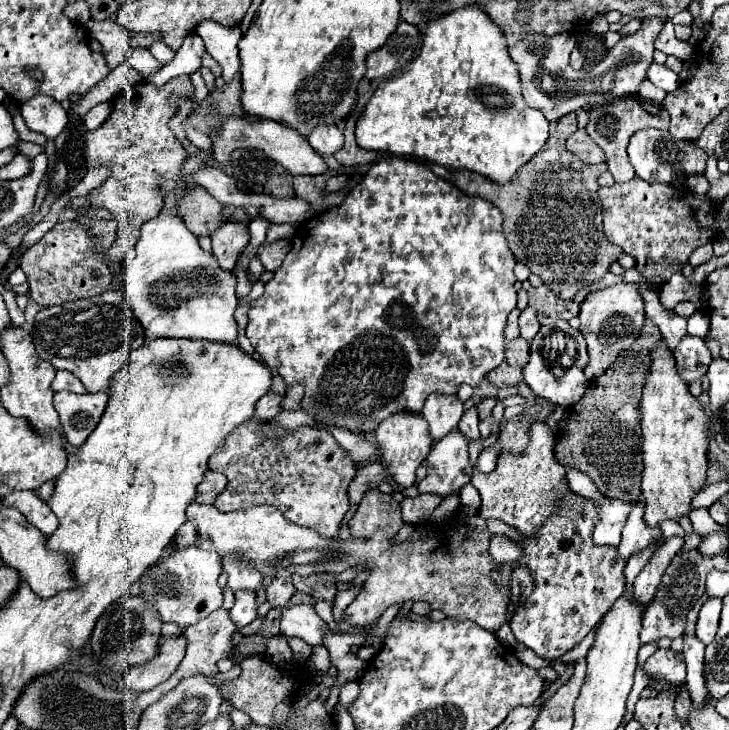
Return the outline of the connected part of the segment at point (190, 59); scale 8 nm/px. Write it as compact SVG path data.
M189 34L183 42L183 46L175 52L175 58L167 64L163 64L159 70L145 76L145 82L155 84L157 88L163 88L171 78L177 78L181 74L193 74L201 68L201 56L203 56L203 40L197 34Z

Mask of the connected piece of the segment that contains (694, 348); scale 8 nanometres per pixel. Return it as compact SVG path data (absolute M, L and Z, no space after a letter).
M685 336L673 350L673 356L677 362L677 372L685 382L701 380L713 360L709 348L705 346L705 340L697 336Z

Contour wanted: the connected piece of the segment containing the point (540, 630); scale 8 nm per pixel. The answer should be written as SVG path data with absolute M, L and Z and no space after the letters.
M571 492L559 512L537 532L537 538L523 538L519 544L525 552L519 566L527 566L533 572L537 586L525 606L515 612L511 630L515 638L539 658L557 660L575 648L625 592L625 560L619 556L617 548L593 544L591 528L595 520L597 508L593 502Z

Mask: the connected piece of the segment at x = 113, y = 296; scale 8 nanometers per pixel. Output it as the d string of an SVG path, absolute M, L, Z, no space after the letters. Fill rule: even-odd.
M113 288L93 298L43 308L33 324L33 344L39 358L51 362L57 370L73 372L85 384L87 392L109 390L111 378L125 368L127 356L143 346L143 340L139 320L131 314L123 294Z

